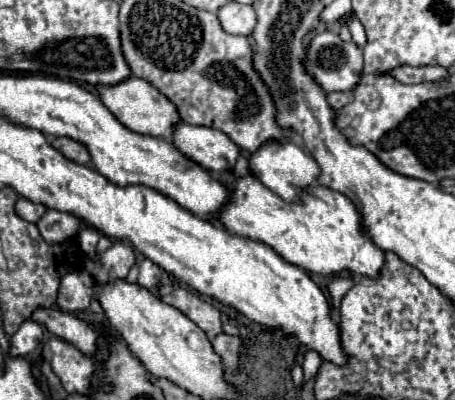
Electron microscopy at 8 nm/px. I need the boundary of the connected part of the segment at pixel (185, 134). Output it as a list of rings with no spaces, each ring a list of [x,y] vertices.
[[[180,122],[174,132],[174,146],[210,172],[232,172],[240,148],[220,130]]]

